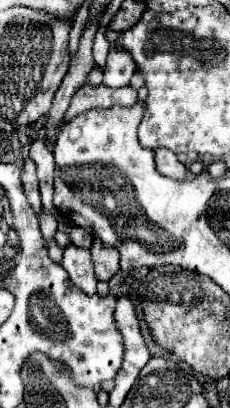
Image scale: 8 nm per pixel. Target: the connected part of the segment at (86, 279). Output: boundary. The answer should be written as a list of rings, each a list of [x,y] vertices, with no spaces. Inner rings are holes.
[[[69,245],[63,253],[63,261],[61,261],[63,269],[69,273],[71,281],[83,289],[87,295],[93,295],[95,293],[95,285],[97,285],[97,279],[93,275],[93,265],[91,265],[91,255],[87,249],[81,249],[81,247],[75,247],[75,245]]]

